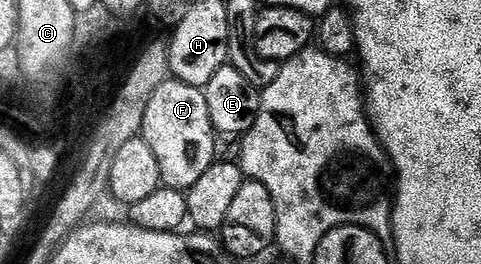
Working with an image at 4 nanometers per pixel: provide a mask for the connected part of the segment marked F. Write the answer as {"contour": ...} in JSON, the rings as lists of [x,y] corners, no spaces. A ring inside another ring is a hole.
{"contour":[[[167,80],[150,97],[142,136],[158,159],[161,183],[175,190],[187,192],[218,158],[218,135],[210,120],[210,108],[206,108],[204,91],[185,82]]]}

